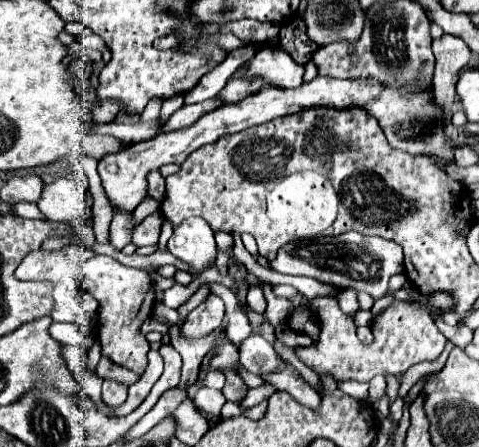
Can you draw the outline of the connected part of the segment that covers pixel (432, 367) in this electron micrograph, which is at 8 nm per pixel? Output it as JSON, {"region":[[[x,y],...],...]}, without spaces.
{"region":[[[447,341],[444,348],[445,351],[442,352],[438,359],[418,363],[410,367],[401,378],[398,397],[405,398],[412,386],[424,375],[441,370],[447,361],[450,351],[452,351],[454,347],[452,342]]]}

